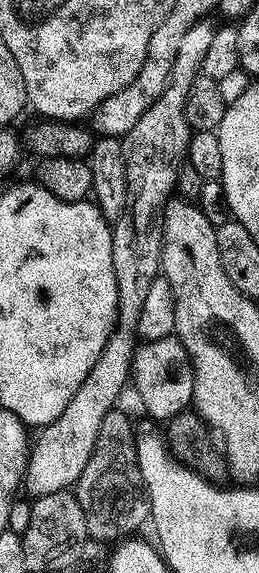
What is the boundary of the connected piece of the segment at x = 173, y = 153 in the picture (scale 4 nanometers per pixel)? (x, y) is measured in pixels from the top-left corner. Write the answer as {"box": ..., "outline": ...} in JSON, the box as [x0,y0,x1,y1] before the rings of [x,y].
{"box":[25,21,215,497],"outline":[[[207,21],[198,23],[193,25],[193,29],[189,29],[189,33],[185,33],[185,38],[181,41],[180,48],[177,49],[177,61],[173,61],[173,73],[169,73],[169,81],[165,85],[161,97],[157,97],[157,101],[153,101],[153,105],[149,105],[149,109],[145,109],[145,113],[141,113],[141,121],[137,121],[137,125],[133,125],[133,129],[129,129],[129,133],[122,136],[125,177],[127,178],[127,206],[111,232],[113,273],[117,277],[117,301],[119,302],[117,322],[109,341],[105,341],[105,349],[101,349],[101,357],[97,357],[97,365],[93,365],[93,369],[89,369],[89,377],[85,377],[81,389],[77,389],[77,393],[73,393],[73,401],[69,401],[69,405],[65,405],[61,417],[57,417],[50,425],[42,428],[36,434],[39,435],[36,439],[34,436],[29,447],[25,476],[25,491],[27,487],[28,496],[38,497],[45,493],[57,493],[74,488],[81,473],[85,473],[85,465],[89,465],[93,445],[97,445],[97,429],[101,429],[101,420],[105,418],[105,413],[116,410],[118,403],[115,402],[118,401],[123,386],[126,383],[128,386],[131,379],[131,361],[135,356],[137,346],[136,332],[138,332],[141,321],[141,308],[152,282],[161,274],[163,211],[166,210],[168,203],[176,194],[175,182],[179,176],[179,168],[184,166],[187,146],[193,134],[185,117],[185,101],[193,81],[199,78],[202,72],[207,50],[209,50],[210,43],[213,42],[215,27],[209,24],[210,22]]]}

